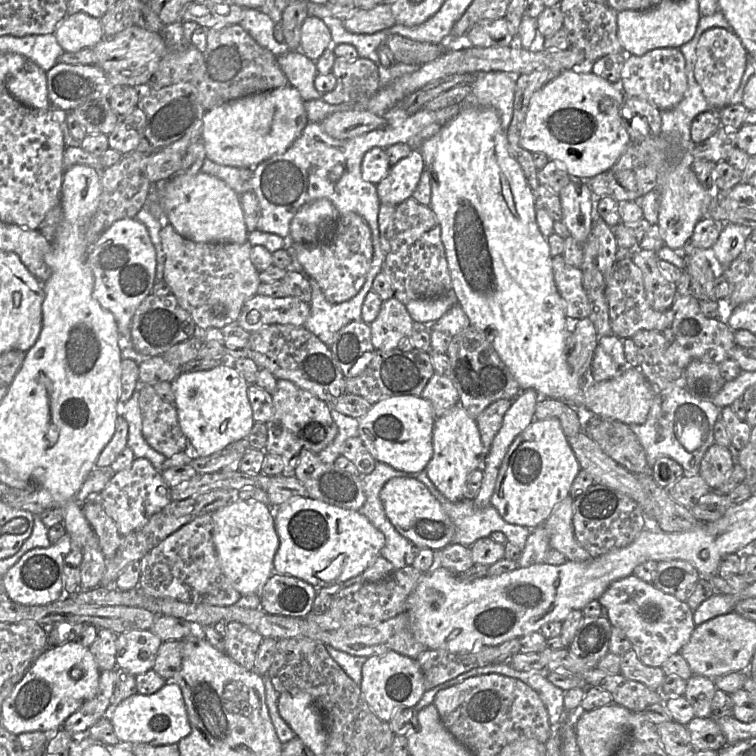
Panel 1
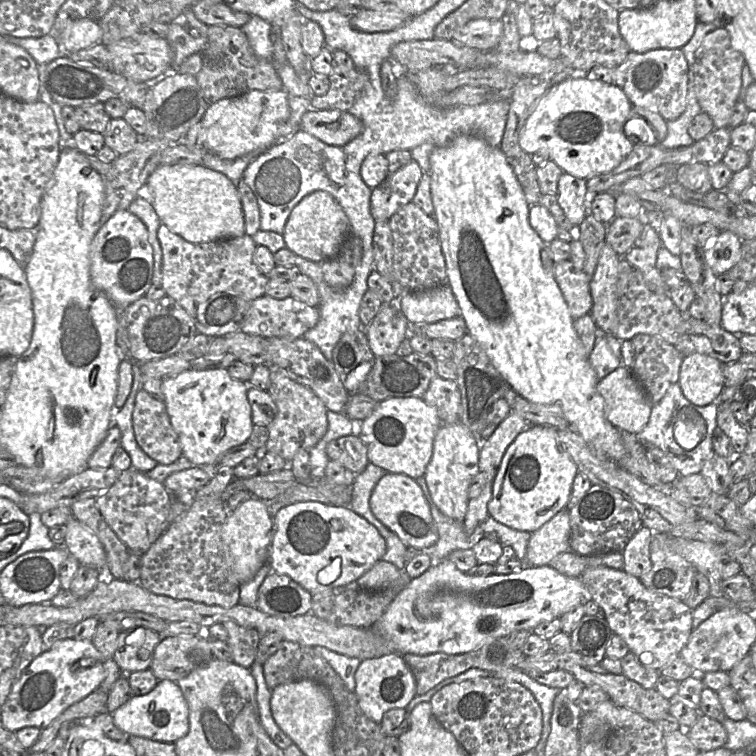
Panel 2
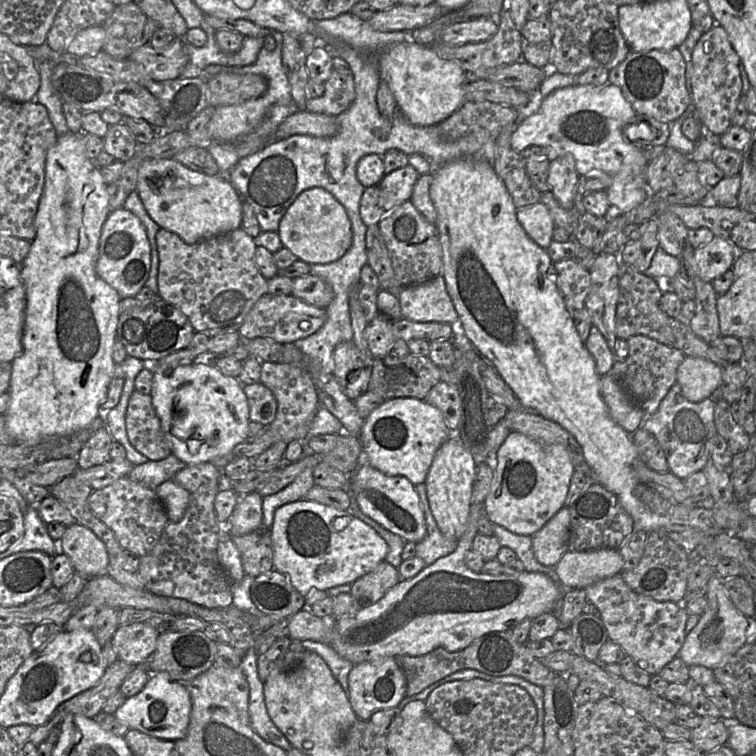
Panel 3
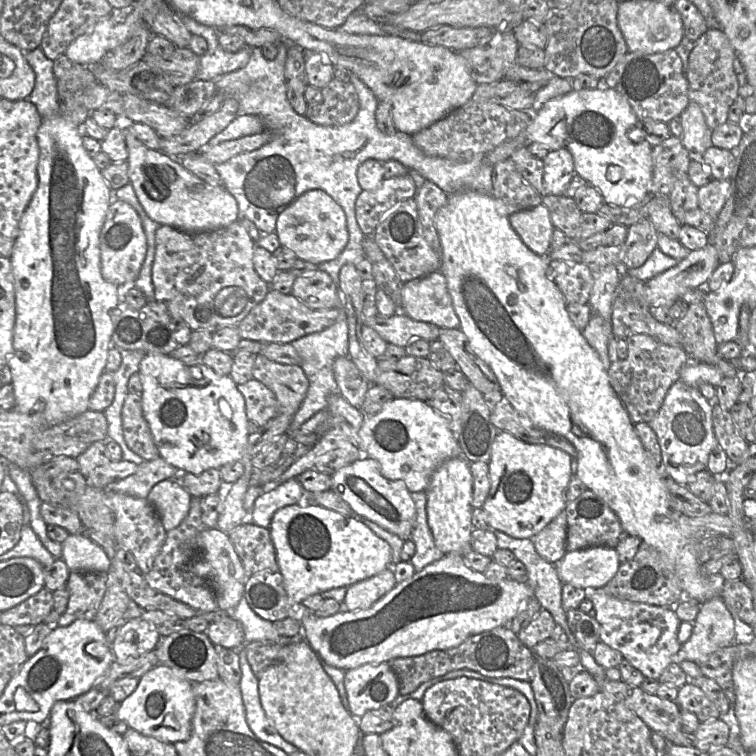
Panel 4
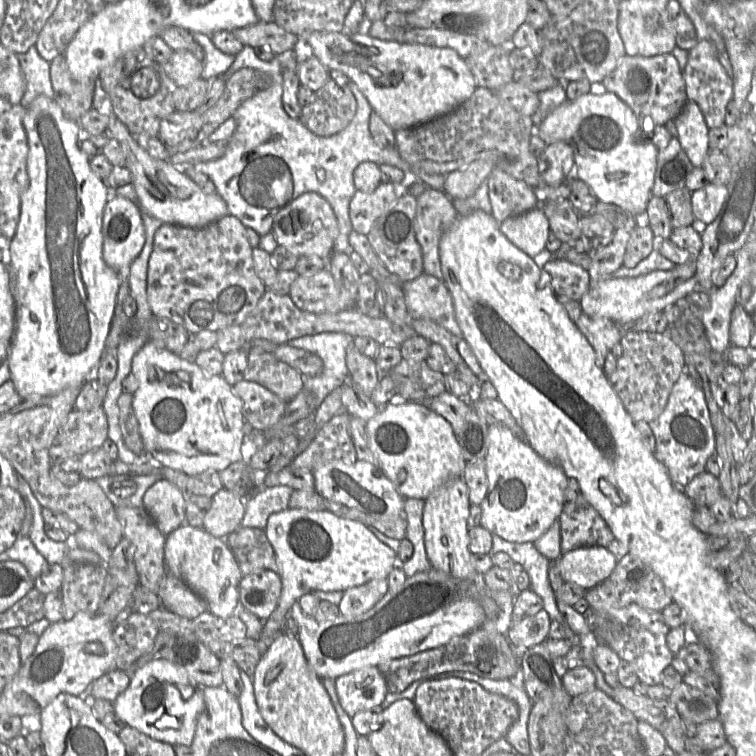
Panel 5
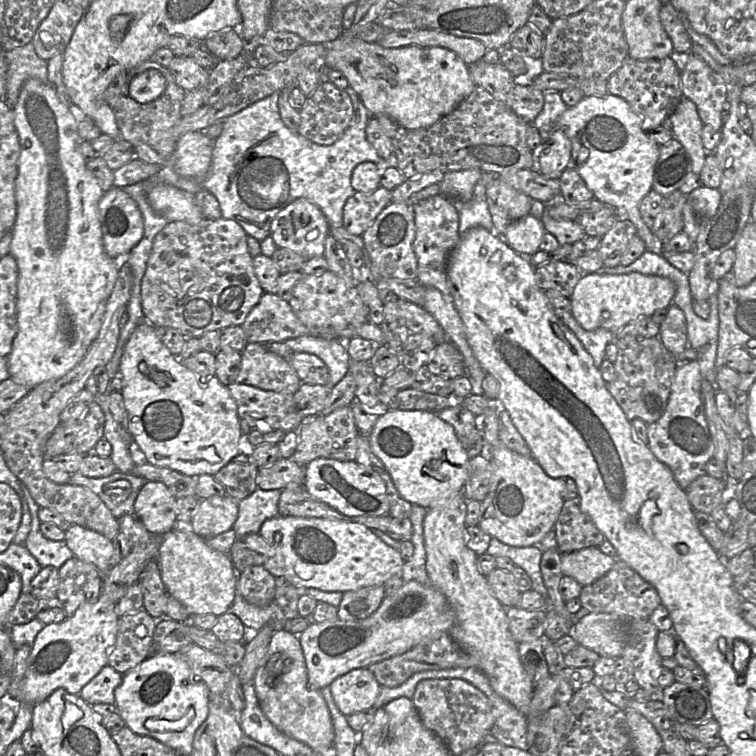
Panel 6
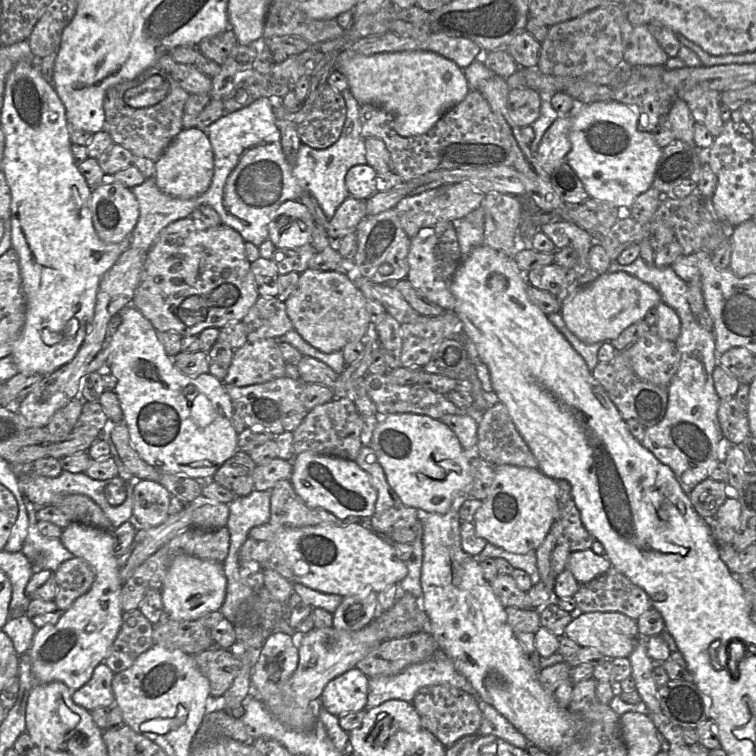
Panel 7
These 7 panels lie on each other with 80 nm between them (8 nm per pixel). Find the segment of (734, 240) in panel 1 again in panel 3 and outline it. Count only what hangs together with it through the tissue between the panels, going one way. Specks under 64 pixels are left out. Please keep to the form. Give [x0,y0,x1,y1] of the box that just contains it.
[687,237,748,282]

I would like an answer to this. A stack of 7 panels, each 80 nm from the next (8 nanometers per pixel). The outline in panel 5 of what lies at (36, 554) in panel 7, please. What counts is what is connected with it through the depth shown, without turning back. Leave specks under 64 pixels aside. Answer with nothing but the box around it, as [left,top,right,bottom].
[17,473,69,566]

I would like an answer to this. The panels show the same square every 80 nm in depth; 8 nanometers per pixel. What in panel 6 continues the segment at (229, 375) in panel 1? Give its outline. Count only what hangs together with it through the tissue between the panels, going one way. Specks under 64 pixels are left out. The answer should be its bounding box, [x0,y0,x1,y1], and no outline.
[119,321,245,478]

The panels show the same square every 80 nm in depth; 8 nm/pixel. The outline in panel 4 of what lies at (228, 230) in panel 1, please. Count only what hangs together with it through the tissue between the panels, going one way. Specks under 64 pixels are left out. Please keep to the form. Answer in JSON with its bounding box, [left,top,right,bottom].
[116,117,239,233]

